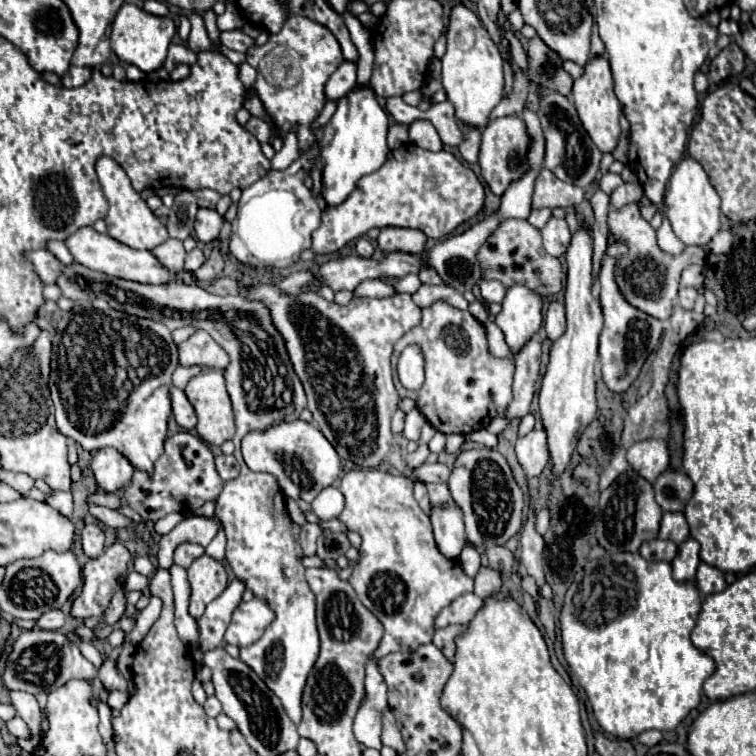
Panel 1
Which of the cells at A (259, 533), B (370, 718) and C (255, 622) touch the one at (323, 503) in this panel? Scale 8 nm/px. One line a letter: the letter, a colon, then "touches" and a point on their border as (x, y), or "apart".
A: apart
B: touches (344, 498)
C: apart

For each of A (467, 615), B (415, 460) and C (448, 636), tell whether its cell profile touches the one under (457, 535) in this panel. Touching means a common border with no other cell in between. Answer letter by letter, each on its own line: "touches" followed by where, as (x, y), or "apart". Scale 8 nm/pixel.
A: apart
B: apart
C: apart

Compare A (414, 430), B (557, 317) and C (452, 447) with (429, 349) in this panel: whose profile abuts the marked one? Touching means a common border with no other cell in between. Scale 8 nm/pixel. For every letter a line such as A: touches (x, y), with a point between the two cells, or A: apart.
A: touches (421, 413)
B: apart
C: touches (456, 433)

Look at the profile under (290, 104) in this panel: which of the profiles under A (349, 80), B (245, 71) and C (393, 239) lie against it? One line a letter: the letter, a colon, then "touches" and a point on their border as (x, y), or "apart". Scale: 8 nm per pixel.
A: touches (328, 80)
B: touches (255, 73)
C: apart

